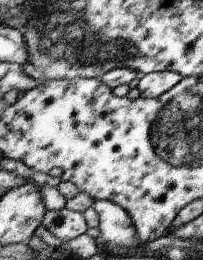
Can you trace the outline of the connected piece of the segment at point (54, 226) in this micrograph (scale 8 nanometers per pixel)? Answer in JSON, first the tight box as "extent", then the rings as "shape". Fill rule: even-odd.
{"extent":[42,207,88,244],"shape":[[[63,207],[58,211],[46,211],[42,224],[49,233],[61,238],[64,244],[85,234],[88,224],[85,215]]]}

